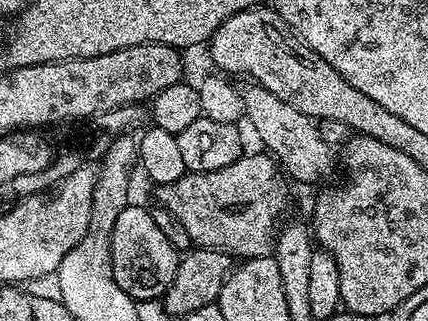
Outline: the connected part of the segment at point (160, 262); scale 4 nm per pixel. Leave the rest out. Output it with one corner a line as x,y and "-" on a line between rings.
129,205
122,209
122,213
118,213
112,233
112,268
114,281
122,285
130,298
151,295
153,299
160,299
166,293
170,281
174,281
177,262
176,247
170,245
170,241
166,241
166,233
154,225
154,217
147,206

